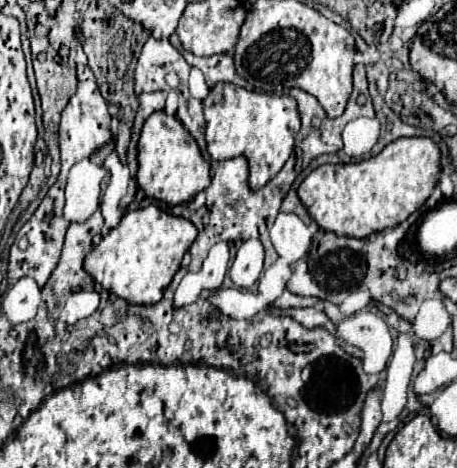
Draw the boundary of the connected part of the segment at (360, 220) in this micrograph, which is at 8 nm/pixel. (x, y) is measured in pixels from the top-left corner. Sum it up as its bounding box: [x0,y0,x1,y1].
[298,137,440,239]

